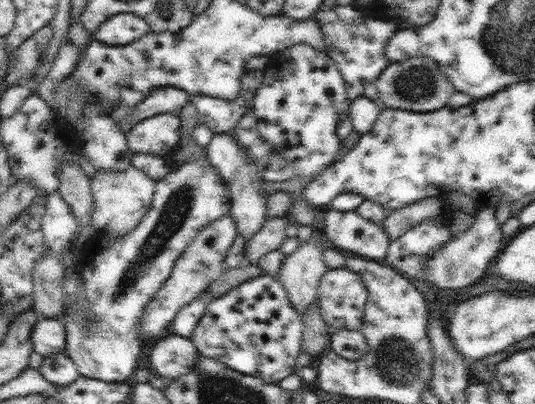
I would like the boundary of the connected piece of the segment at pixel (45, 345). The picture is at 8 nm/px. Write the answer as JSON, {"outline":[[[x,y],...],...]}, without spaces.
{"outline":[[[43,318],[31,330],[34,350],[42,357],[66,350],[64,318]]]}

